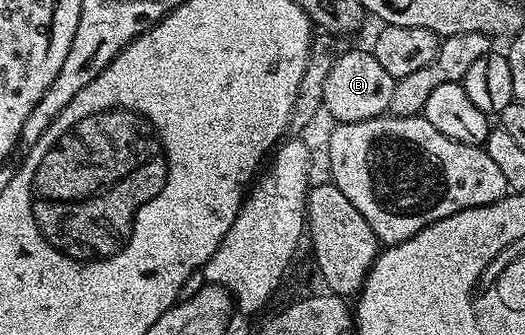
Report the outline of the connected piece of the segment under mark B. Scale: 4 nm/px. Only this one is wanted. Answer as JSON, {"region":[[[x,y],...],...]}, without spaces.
{"region":[[[372,50],[345,51],[337,60],[329,63],[327,81],[323,85],[323,107],[334,115],[337,123],[367,121],[386,114],[391,105],[391,93],[395,93],[397,80],[379,65]]]}

